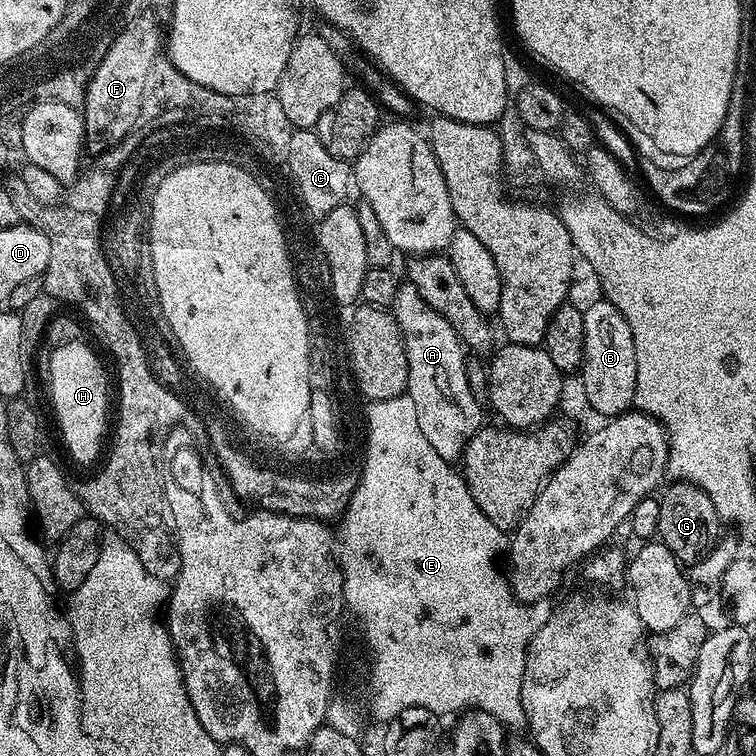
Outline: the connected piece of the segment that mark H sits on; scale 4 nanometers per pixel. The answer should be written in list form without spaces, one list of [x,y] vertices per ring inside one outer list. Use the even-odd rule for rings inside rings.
[[[83,339],[75,340],[74,342],[66,342],[65,344],[57,344],[55,347],[51,349],[52,353],[48,356],[48,392],[52,395],[52,408],[56,411],[56,424],[60,427],[60,436],[64,439],[64,444],[68,447],[68,452],[73,456],[74,459],[77,460],[80,464],[92,464],[96,459],[99,461],[102,456],[102,449],[106,444],[106,436],[104,440],[104,431],[109,431],[110,428],[110,416],[108,420],[108,384],[110,388],[110,376],[104,373],[104,364],[102,361],[96,357],[96,352],[91,348],[90,345],[84,344],[85,341]]]

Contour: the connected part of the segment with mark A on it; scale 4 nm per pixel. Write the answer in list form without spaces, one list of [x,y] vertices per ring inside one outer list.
[[[404,282],[399,285],[390,311],[398,322],[406,350],[406,395],[414,398],[418,426],[422,426],[422,434],[426,436],[426,442],[434,446],[438,458],[459,461],[470,437],[485,423],[485,409],[470,392],[466,378],[466,349],[450,322],[446,322],[446,318],[442,318],[442,314],[438,314],[438,310],[434,310],[434,306],[430,306],[430,302],[426,302],[412,284]]]

